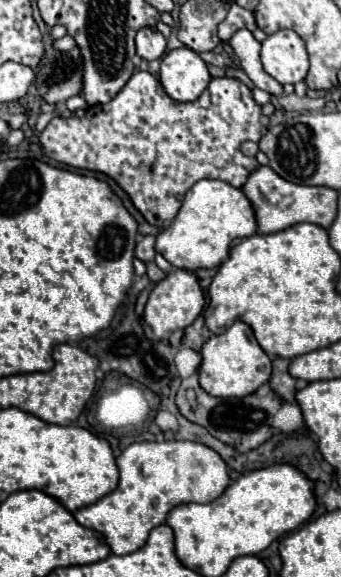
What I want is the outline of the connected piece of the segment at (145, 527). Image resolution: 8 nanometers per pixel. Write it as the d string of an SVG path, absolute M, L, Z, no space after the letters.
M144 441L132 443L118 457L120 483L116 491L90 507L74 511L80 525L104 535L112 553L126 555L142 549L150 531L166 521L170 509L182 503L210 503L218 499L228 483L228 465L208 445L196 441Z

